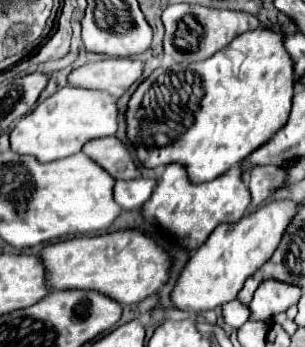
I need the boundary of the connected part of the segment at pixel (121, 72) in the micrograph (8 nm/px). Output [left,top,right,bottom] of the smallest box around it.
[70,58,144,98]

